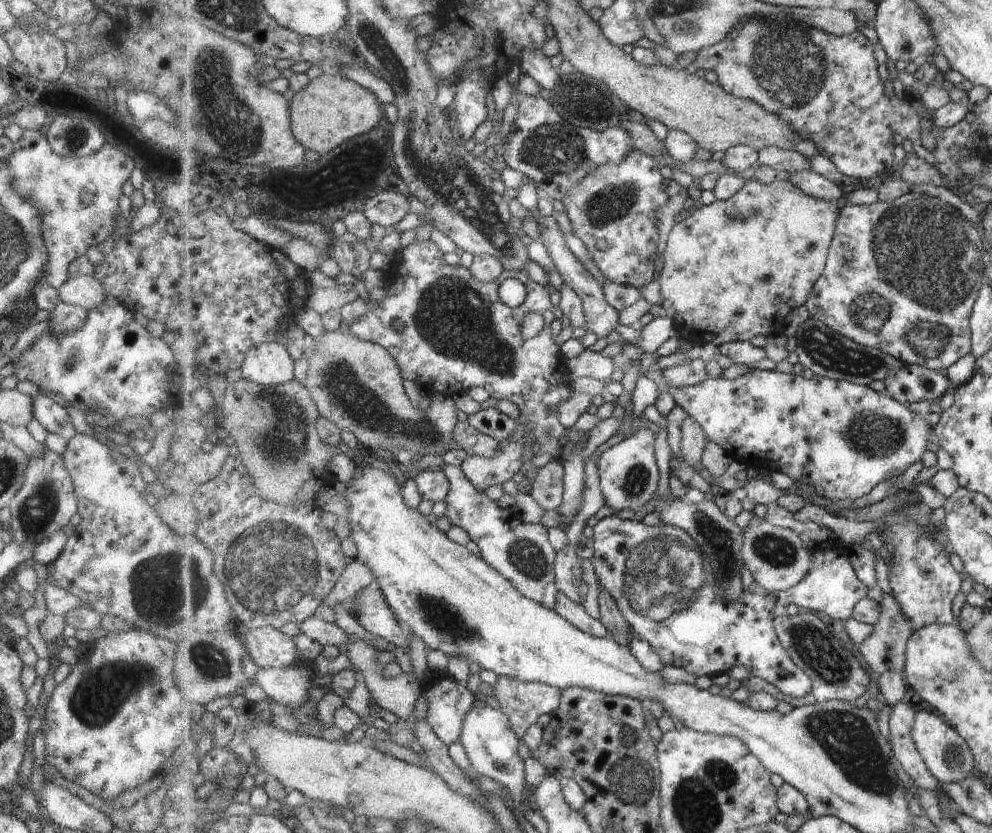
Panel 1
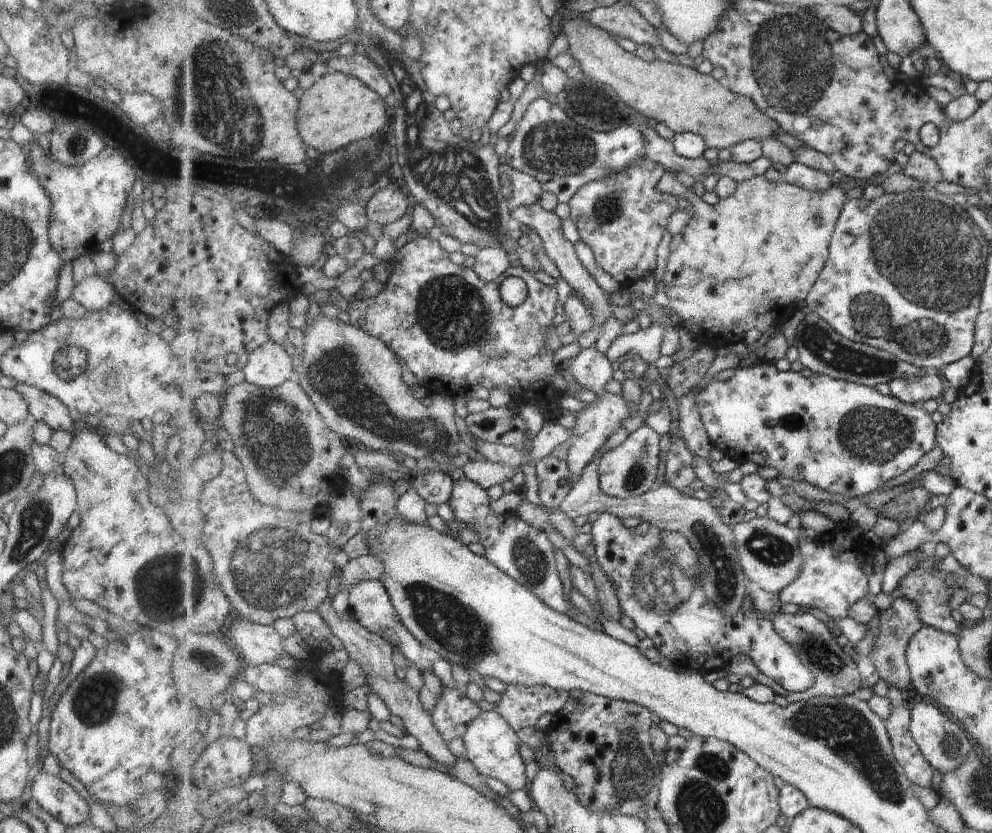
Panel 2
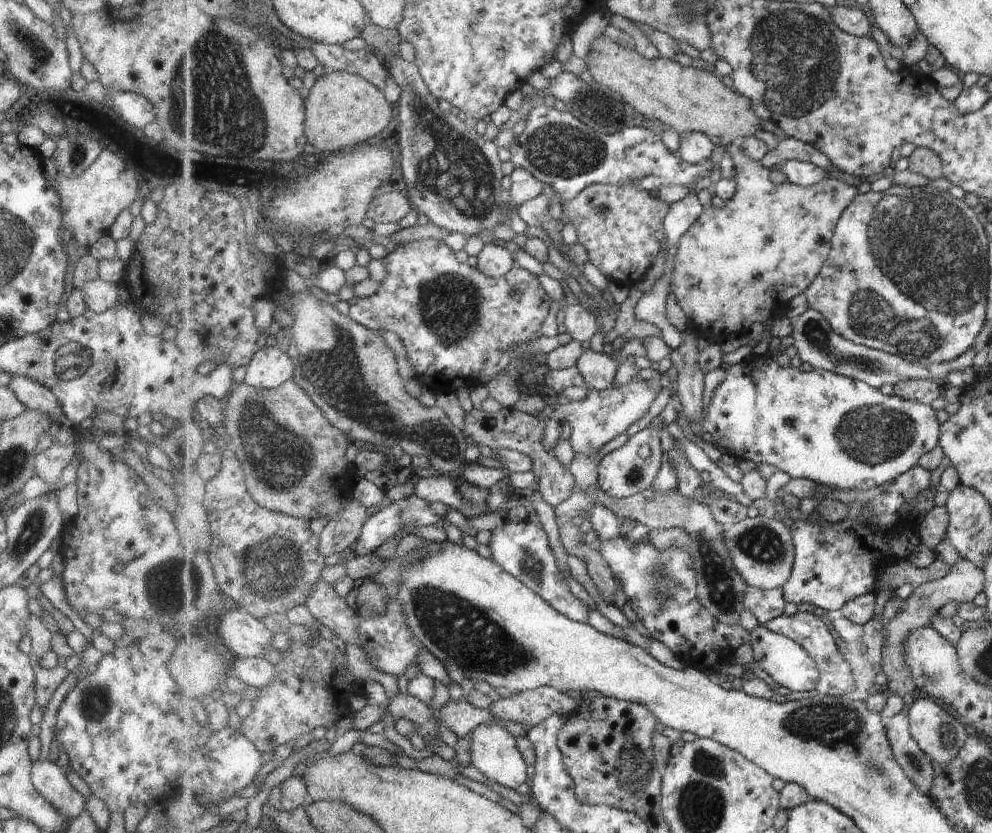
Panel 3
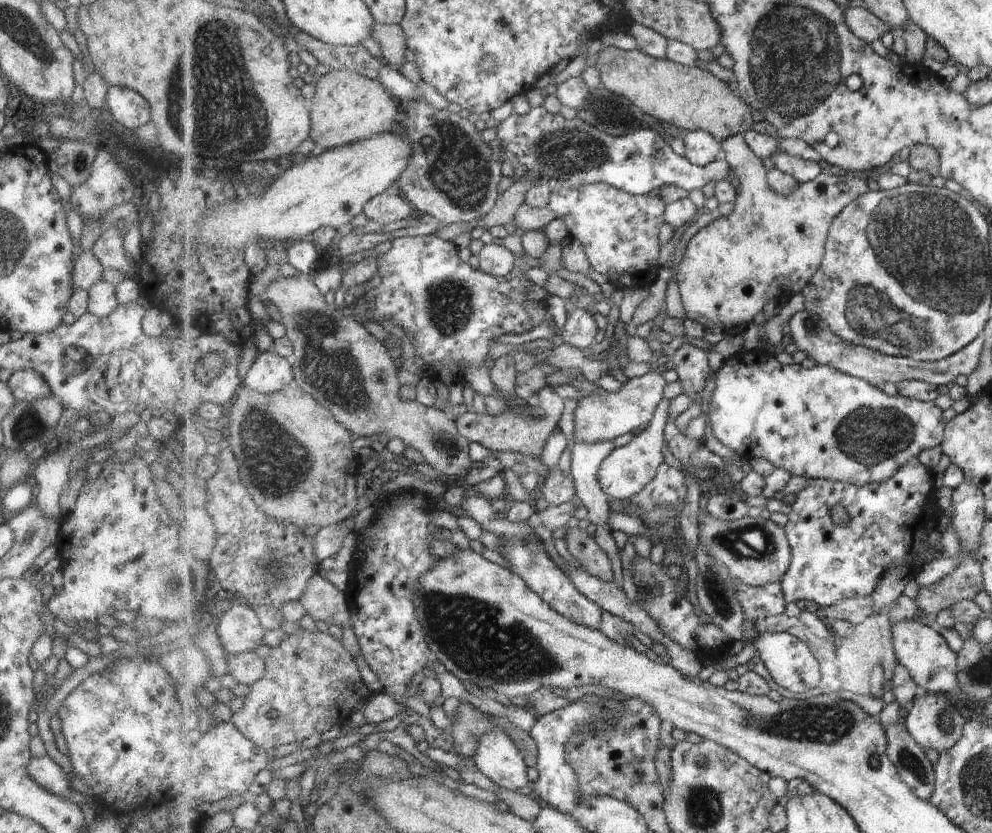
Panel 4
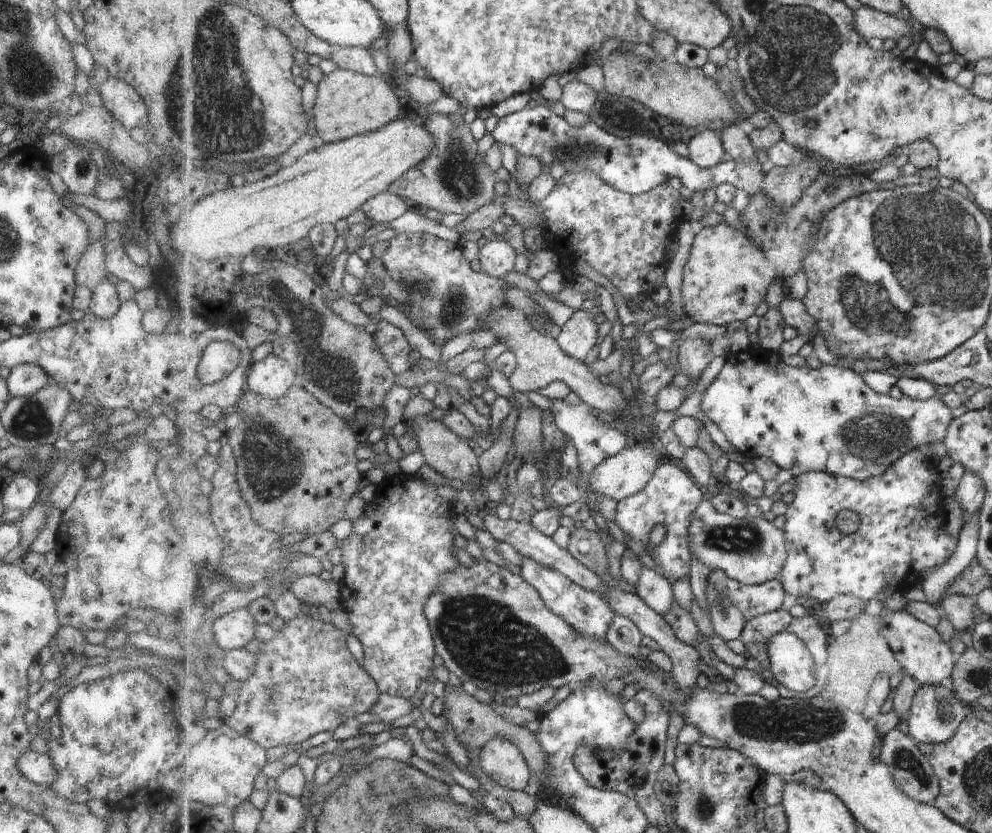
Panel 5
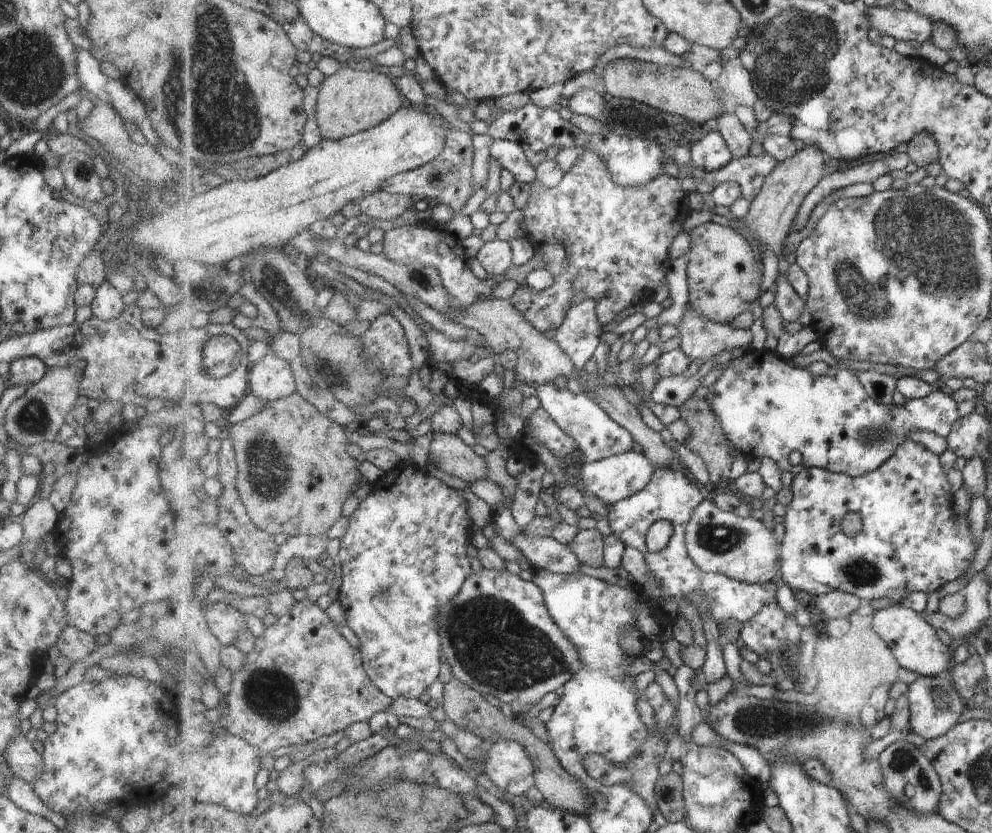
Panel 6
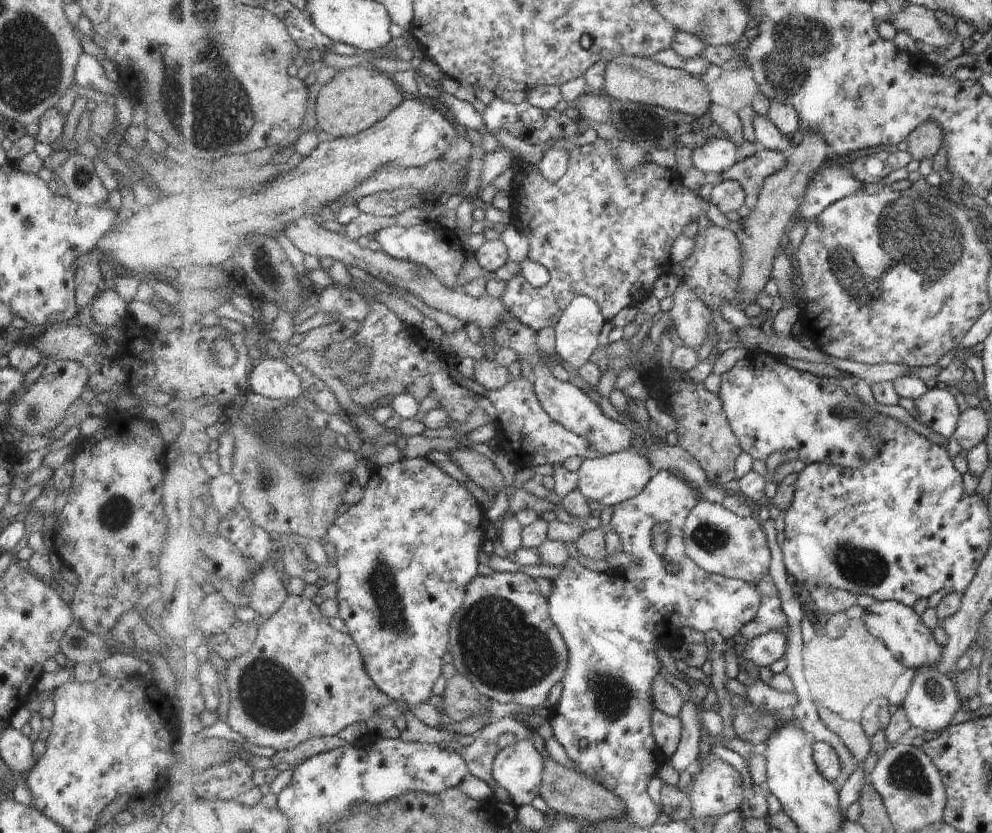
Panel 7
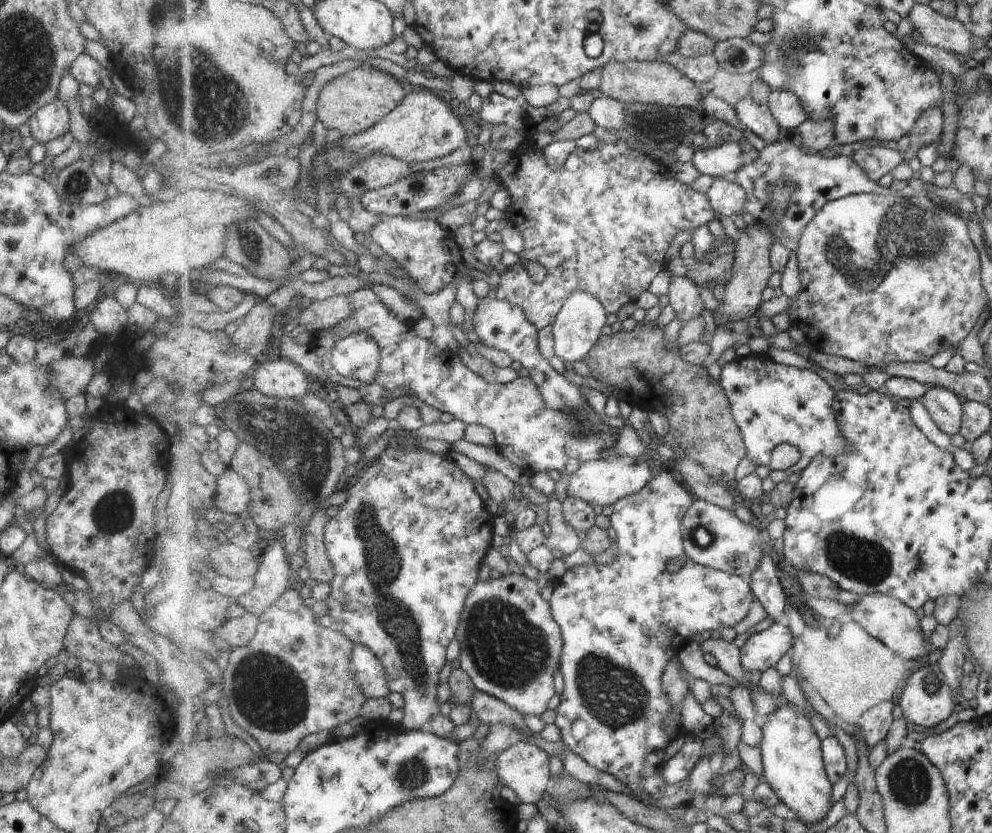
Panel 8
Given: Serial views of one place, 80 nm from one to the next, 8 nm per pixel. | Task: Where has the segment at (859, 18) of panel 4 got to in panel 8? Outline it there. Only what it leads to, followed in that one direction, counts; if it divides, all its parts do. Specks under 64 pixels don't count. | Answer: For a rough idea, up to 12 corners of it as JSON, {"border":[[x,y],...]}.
{"border":[[917,3],[909,14],[923,42],[967,63],[972,34],[959,20]]}

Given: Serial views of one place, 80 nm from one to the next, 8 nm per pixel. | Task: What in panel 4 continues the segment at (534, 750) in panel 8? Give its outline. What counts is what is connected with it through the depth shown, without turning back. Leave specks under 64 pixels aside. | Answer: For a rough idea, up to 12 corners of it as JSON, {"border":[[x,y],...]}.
{"border":[[503,729],[480,738],[473,760],[503,789],[528,792],[528,763]]}

